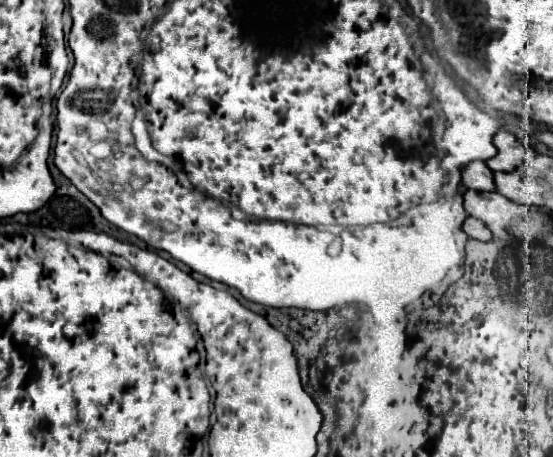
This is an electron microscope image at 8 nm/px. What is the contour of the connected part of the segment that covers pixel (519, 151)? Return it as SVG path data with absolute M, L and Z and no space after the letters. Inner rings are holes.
M500 130L494 136L494 144L498 148L498 154L486 162L494 172L512 172L526 158L536 156L536 152L532 148L528 148L522 140L518 140L514 134L510 134L506 130Z

